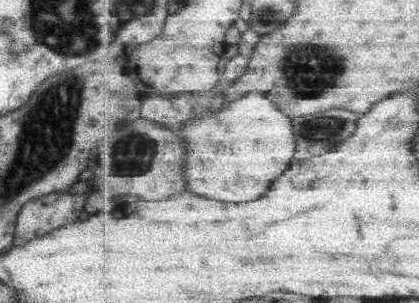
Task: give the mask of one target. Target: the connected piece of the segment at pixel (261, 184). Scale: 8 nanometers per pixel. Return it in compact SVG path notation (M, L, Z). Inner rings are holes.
M259 92L231 102L217 114L188 120L182 128L189 146L187 188L205 198L223 202L251 202L263 198L271 184L289 168L295 156L295 134L287 114Z

